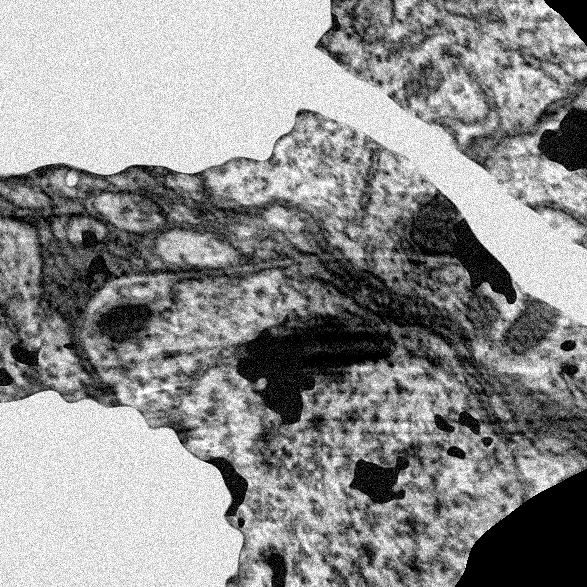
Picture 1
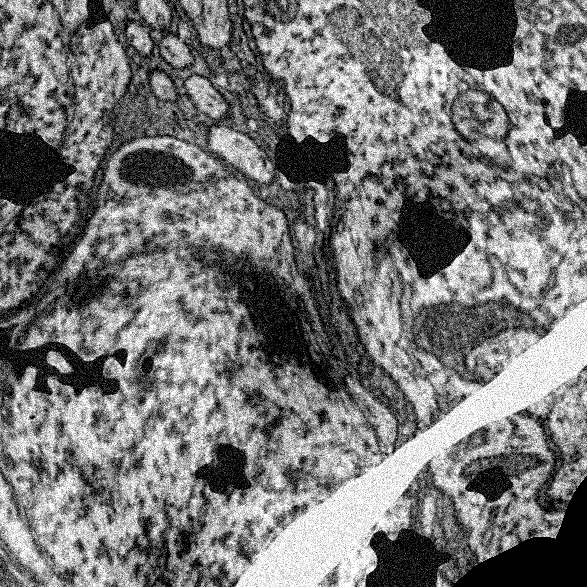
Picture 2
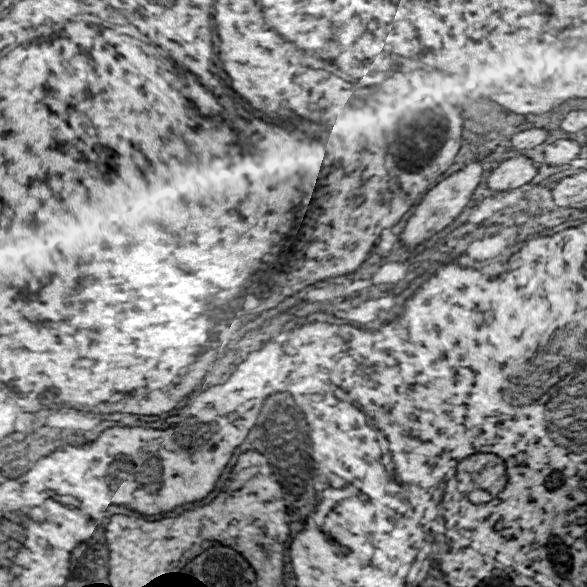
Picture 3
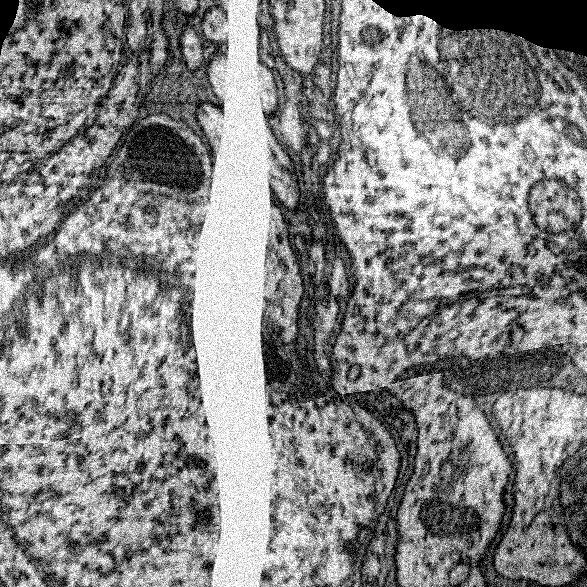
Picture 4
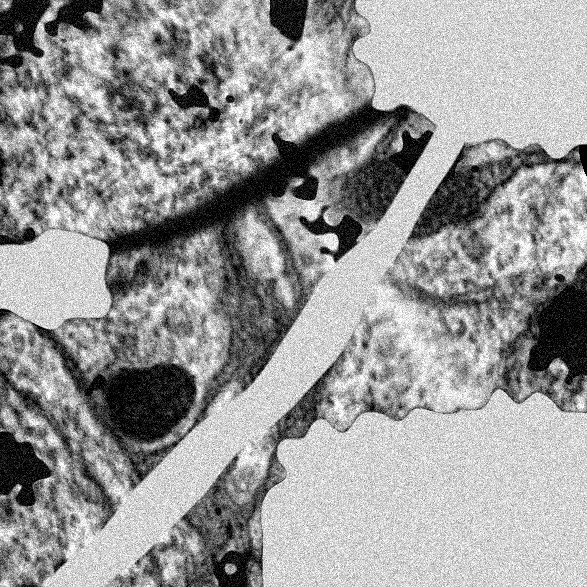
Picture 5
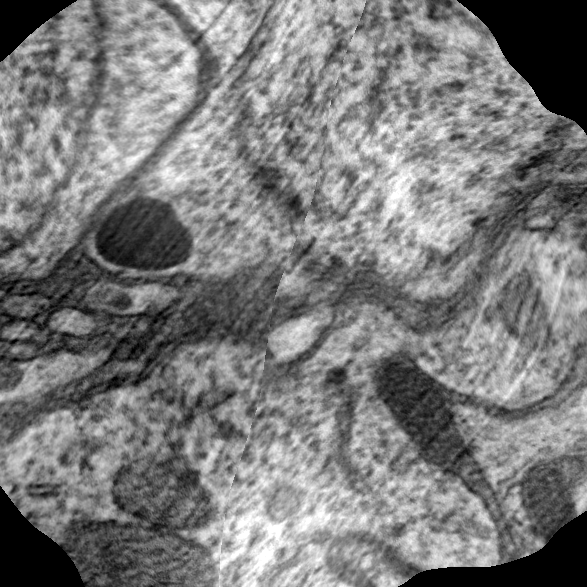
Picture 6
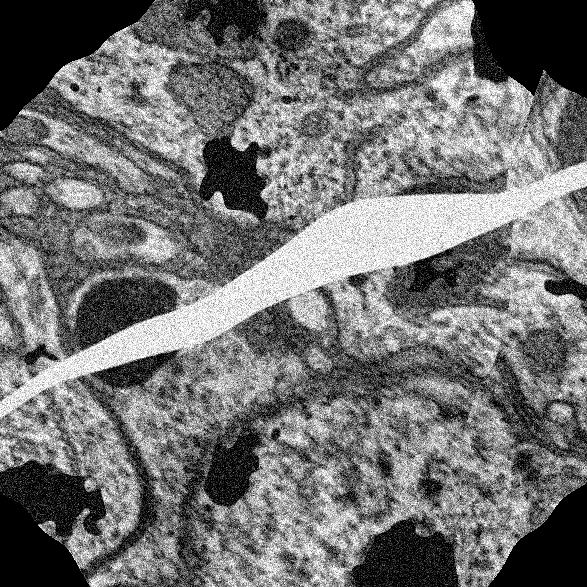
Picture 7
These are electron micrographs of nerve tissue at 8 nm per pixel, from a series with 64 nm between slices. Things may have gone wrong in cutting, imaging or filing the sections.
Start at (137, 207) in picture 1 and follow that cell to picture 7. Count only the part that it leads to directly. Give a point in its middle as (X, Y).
(72, 194)

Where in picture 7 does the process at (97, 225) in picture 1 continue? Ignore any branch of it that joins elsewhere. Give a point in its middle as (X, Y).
(21, 201)

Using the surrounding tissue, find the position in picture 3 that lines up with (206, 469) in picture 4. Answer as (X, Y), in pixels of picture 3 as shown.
(75, 287)

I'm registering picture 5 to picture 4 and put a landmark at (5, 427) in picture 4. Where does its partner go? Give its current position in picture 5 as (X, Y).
(47, 184)

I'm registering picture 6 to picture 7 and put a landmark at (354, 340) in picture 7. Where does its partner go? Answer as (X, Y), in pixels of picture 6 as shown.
(352, 313)

